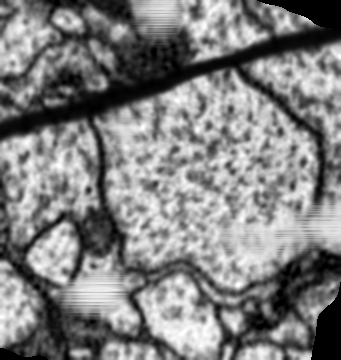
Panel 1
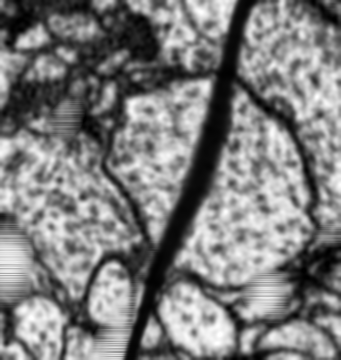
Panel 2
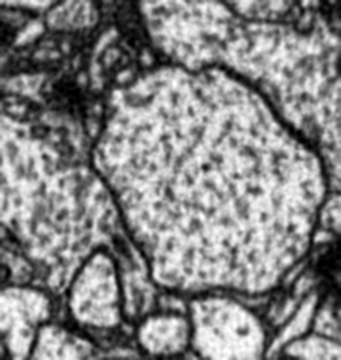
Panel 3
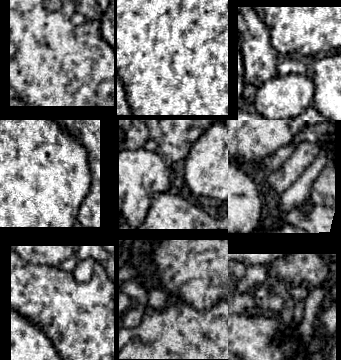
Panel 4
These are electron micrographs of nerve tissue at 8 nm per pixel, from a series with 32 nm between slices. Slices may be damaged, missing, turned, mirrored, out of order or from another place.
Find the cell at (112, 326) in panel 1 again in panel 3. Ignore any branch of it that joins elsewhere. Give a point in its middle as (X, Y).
(166, 335)

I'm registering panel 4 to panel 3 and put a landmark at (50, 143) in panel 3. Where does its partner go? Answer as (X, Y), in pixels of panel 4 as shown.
(64, 15)

